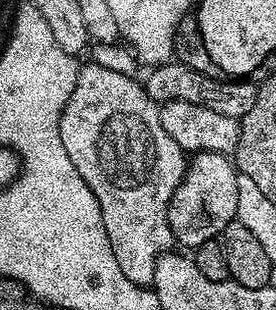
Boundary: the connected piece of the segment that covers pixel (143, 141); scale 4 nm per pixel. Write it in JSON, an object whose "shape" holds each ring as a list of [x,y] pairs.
{"shape":[[[86,63],[78,70],[76,87],[62,108],[60,115],[60,139],[72,167],[80,171],[84,183],[96,195],[100,203],[100,215],[104,219],[104,231],[108,231],[108,243],[112,243],[112,255],[120,263],[120,271],[132,279],[132,283],[153,286],[156,263],[164,254],[175,248],[176,238],[168,223],[168,203],[182,182],[188,164],[187,154],[160,127],[159,106],[141,84],[133,81],[129,72],[109,69]]]}

